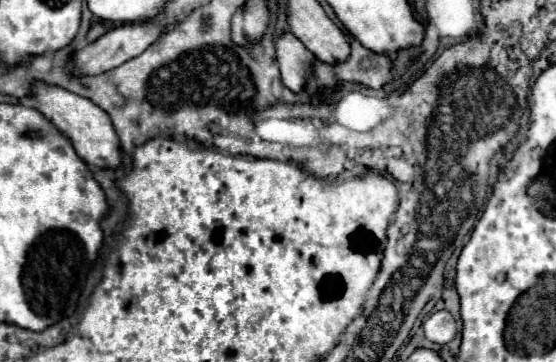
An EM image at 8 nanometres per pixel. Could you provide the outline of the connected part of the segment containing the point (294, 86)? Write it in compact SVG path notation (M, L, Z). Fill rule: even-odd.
M284 33L282 37L276 39L276 51L278 51L282 83L290 91L300 93L310 81L310 69L314 63L312 53L292 33Z

